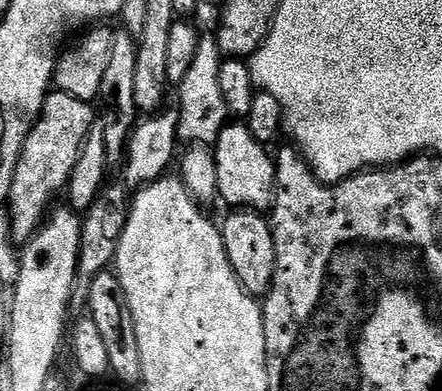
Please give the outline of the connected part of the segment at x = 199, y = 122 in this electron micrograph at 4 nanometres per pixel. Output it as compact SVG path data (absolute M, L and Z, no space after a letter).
M205 34L200 40L198 51L194 53L194 61L191 62L186 77L182 77L182 81L178 85L178 91L180 91L178 136L183 142L185 139L185 144L215 144L221 129L229 122L230 112L226 105L226 97L222 93L221 87L218 86L221 62L222 56L216 44L215 34Z

